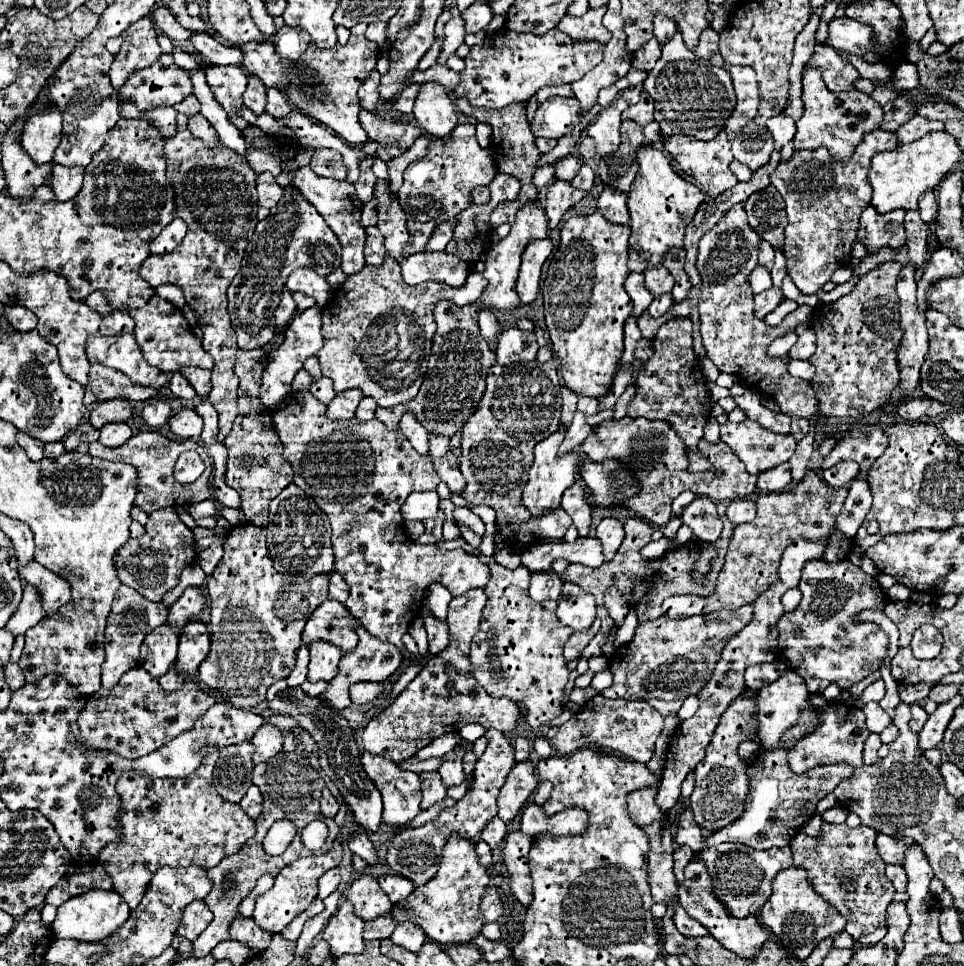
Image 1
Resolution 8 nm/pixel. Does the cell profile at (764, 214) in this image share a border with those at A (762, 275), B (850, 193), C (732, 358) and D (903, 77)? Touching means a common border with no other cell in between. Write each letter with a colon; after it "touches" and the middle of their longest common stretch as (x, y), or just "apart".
A: apart
B: touches (785, 212)
C: touches (748, 223)
D: apart

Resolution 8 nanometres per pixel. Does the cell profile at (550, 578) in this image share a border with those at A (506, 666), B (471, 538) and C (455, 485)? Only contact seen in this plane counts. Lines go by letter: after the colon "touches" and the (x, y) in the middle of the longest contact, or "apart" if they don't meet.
A: touches (535, 599)
B: apart
C: apart

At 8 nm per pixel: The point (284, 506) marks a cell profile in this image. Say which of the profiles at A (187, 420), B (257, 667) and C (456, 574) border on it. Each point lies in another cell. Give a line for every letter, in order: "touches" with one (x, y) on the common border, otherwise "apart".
A: apart
B: touches (286, 572)
C: touches (324, 513)

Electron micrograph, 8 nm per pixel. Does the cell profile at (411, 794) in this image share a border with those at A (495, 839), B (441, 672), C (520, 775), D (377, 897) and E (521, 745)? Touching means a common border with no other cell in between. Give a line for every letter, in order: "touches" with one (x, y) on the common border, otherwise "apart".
A: apart
B: touches (380, 755)
C: apart
D: apart
E: apart

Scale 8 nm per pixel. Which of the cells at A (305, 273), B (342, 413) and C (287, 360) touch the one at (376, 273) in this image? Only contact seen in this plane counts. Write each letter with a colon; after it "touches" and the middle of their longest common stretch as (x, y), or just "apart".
A: touches (330, 299)
B: touches (352, 388)
C: touches (320, 331)

